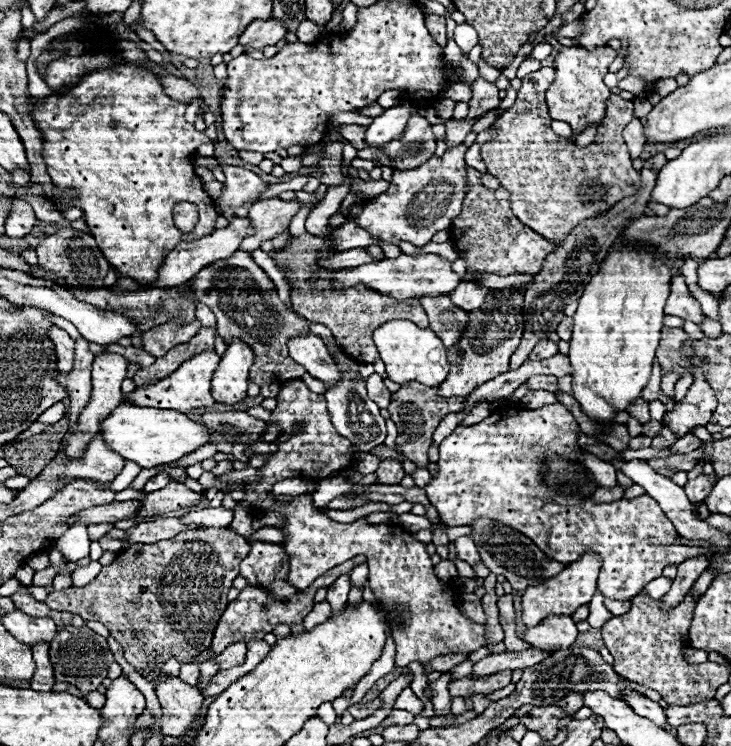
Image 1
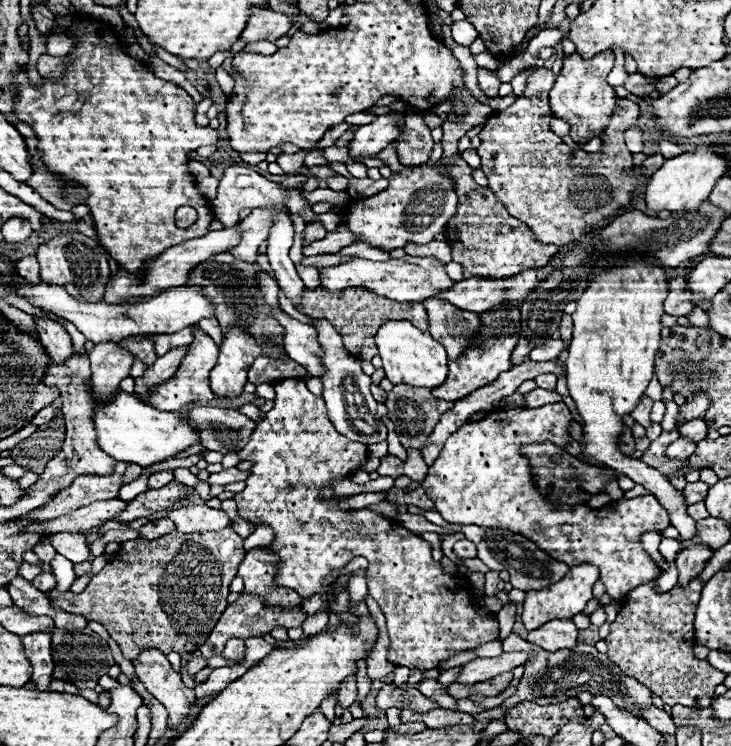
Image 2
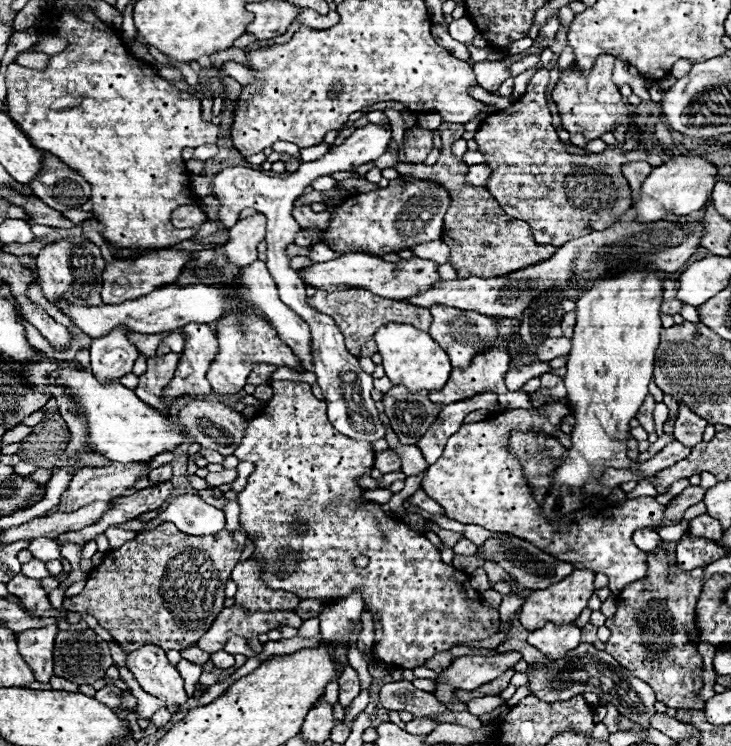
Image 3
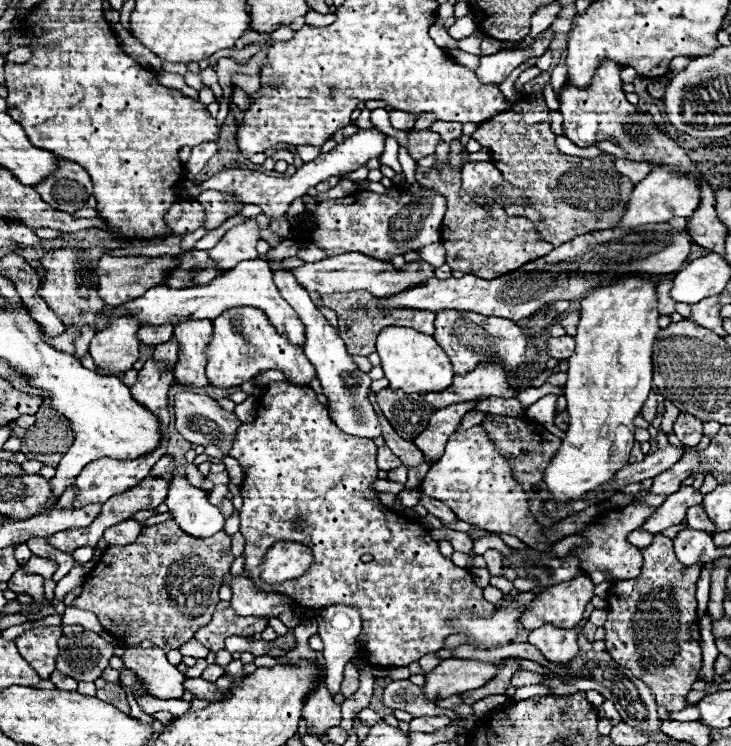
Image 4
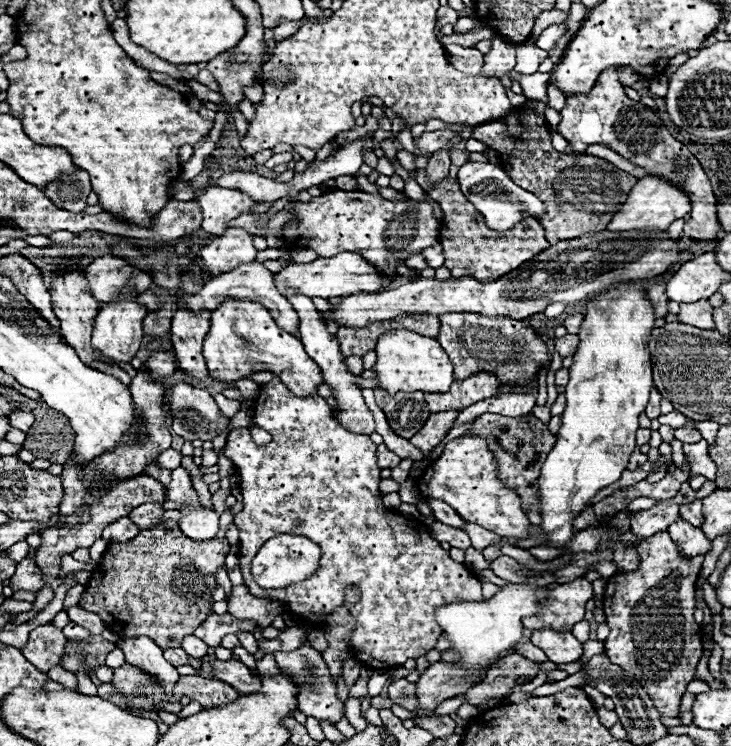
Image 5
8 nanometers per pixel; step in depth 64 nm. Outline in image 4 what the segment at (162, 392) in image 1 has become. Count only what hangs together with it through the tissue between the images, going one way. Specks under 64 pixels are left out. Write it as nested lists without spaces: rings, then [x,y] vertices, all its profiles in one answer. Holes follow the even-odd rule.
[[[184,320],[176,322],[174,338],[178,340],[178,362],[174,380],[188,388],[202,388],[206,378],[204,350],[212,340],[212,320]]]

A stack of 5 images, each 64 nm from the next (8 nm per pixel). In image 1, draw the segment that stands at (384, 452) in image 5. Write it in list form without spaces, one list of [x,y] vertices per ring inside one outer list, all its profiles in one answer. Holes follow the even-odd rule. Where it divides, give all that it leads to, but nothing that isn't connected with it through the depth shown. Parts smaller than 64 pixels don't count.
[[[386,458],[380,462],[378,470],[376,470],[376,476],[378,476],[378,482],[382,484],[400,484],[400,480],[404,478],[404,468],[402,468],[402,462],[396,460],[396,458]]]

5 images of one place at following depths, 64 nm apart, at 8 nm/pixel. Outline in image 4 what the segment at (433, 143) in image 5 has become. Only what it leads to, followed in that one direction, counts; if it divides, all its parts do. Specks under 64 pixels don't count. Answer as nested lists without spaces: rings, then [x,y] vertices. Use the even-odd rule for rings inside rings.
[[[410,130],[410,134],[408,134],[408,152],[414,160],[420,160],[428,154],[434,154],[434,150],[440,142],[442,142],[442,138],[432,130],[424,130],[424,132]]]

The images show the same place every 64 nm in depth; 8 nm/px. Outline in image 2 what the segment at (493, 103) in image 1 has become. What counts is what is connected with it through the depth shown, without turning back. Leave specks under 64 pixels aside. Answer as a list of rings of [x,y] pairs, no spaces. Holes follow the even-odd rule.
[[[478,68],[478,84],[482,88],[482,92],[486,96],[498,96],[498,86],[500,86],[500,76],[498,70],[486,70],[486,68]]]

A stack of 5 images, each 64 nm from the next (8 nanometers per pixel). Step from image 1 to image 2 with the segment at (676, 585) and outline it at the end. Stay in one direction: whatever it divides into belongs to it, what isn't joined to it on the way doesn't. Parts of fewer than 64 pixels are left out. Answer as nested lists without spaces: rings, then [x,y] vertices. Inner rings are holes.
[[[694,544],[694,546],[688,546],[688,548],[682,548],[678,552],[678,560],[676,560],[676,566],[678,566],[678,584],[688,584],[690,578],[698,576],[706,562],[712,558],[714,550],[708,548],[708,546],[702,546],[702,544]]]

